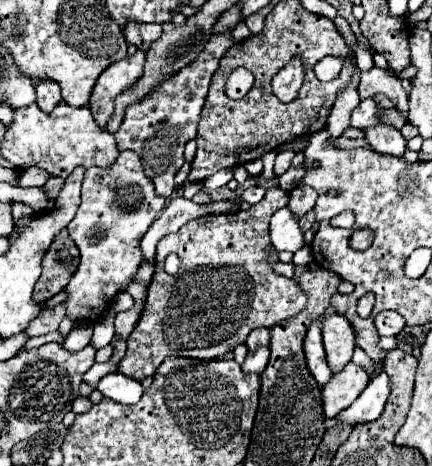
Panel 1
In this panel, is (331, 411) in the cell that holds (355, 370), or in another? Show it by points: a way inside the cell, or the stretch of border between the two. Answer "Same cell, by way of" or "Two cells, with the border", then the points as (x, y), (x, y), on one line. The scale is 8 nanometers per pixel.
Same cell, by way of (341, 391)

